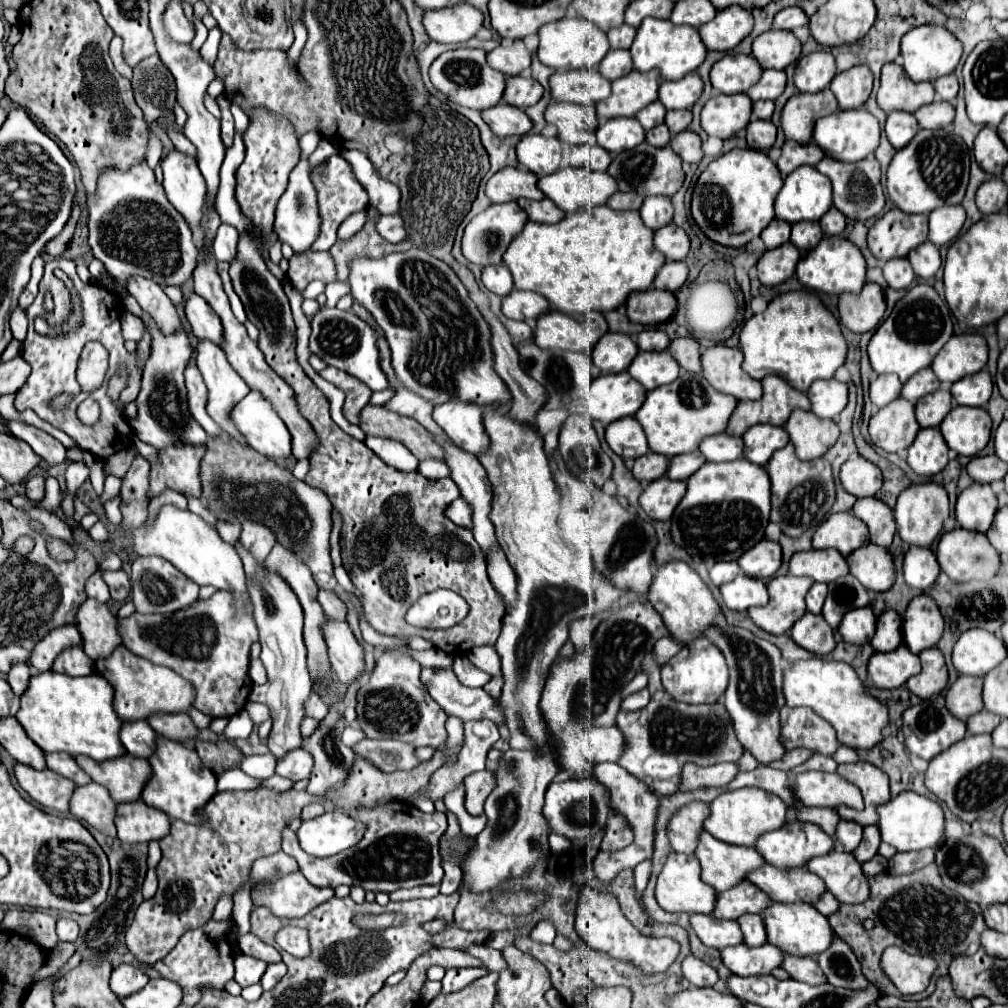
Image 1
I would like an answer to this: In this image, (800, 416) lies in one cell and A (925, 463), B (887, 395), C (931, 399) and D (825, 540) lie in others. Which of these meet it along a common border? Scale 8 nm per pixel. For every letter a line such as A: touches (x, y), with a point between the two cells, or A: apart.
A: apart
B: apart
C: apart
D: apart

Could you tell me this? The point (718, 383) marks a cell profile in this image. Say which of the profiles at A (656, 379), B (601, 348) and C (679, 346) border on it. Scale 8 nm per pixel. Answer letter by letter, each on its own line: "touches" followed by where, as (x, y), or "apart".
A: apart
B: apart
C: touches (700, 360)

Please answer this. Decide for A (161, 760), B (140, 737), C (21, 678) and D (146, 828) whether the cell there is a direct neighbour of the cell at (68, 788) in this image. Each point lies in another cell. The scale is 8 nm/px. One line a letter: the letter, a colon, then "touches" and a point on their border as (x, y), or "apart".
A: apart
B: apart
C: apart
D: apart

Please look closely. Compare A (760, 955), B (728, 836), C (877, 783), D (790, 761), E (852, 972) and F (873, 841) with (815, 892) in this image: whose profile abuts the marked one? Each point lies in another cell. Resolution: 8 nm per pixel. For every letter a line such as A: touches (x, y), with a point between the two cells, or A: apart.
A: apart
B: apart
C: apart
D: apart
E: apart
F: apart

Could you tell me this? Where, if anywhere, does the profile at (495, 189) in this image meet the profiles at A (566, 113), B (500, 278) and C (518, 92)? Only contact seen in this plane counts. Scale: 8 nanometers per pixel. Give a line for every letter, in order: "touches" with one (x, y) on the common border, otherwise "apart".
A: apart
B: apart
C: apart

